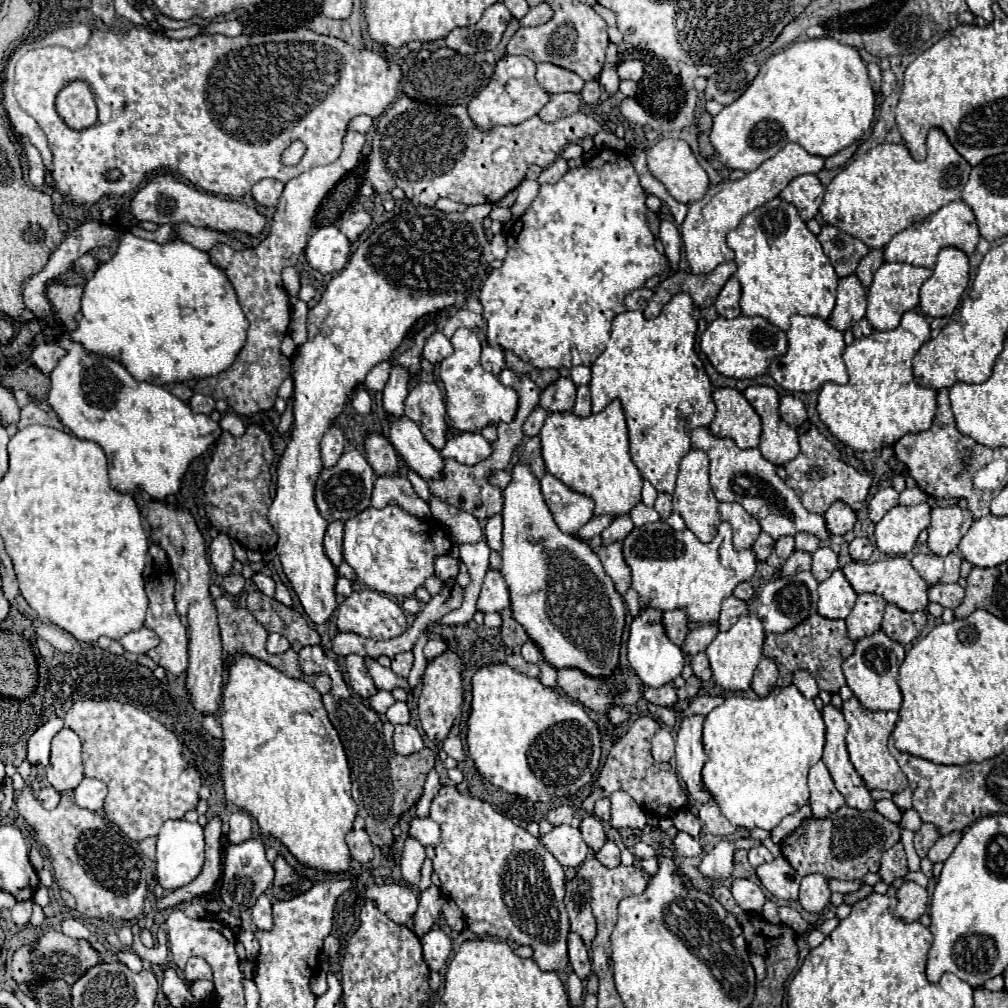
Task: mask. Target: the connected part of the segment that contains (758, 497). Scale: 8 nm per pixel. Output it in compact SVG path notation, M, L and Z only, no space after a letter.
M696 428L690 434L692 448L700 448L710 458L710 484L718 498L718 502L740 502L752 516L758 518L764 532L768 532L774 540L780 536L794 536L796 532L810 532L818 536L822 542L832 538L832 532L828 530L824 516L808 512L796 492L784 484L784 480L778 478L776 466L768 462L758 448L742 450L736 446L732 438L720 438L714 436L708 428Z

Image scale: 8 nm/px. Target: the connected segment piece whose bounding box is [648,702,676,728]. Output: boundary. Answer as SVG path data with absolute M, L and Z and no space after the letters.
M648 702L648 712L654 714L664 726L668 726L668 728L674 728L674 726L676 726L676 714L674 714L672 708L656 706L656 704L650 704L650 702Z

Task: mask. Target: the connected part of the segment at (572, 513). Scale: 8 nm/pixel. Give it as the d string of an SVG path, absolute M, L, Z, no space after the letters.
M548 472L544 474L540 484L544 500L562 532L576 534L594 516L594 500L590 496L574 492Z

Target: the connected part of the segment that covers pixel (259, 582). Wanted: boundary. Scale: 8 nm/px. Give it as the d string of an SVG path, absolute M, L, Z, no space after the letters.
M254 574L252 580L254 580L254 584L258 586L258 590L262 594L266 594L266 596L274 594L274 580L270 576L266 576L266 574Z

